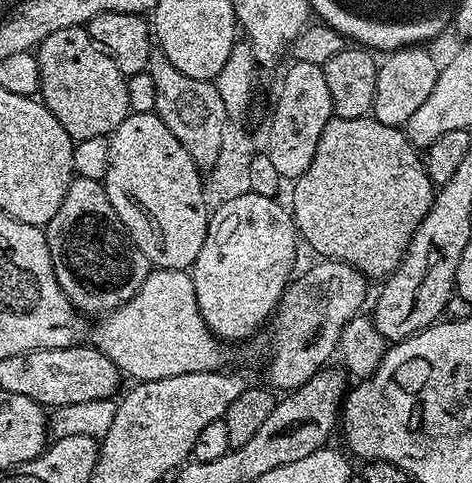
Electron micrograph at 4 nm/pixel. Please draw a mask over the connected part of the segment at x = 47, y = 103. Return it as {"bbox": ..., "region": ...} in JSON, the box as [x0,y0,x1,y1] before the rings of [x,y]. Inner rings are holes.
{"bbox":[34,26,128,142],"region":[[[84,26],[50,32],[34,53],[40,73],[39,101],[62,124],[69,138],[81,142],[90,136],[111,135],[128,118],[128,79],[116,59],[89,36]]]}

